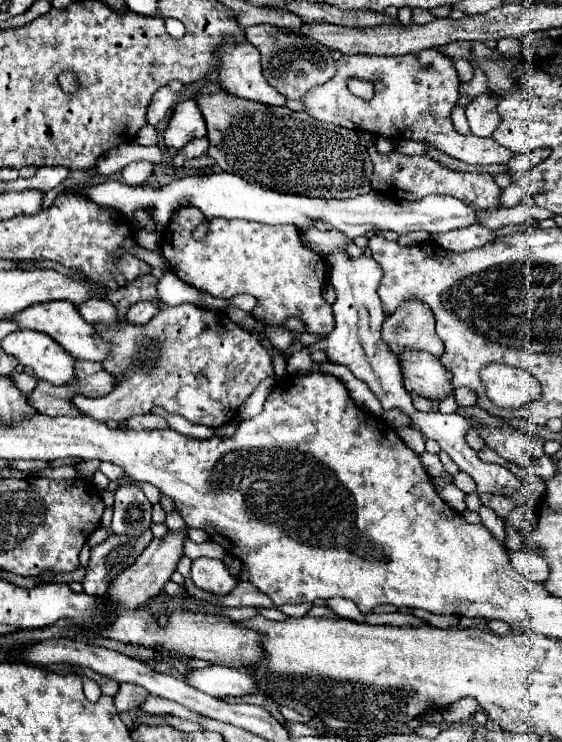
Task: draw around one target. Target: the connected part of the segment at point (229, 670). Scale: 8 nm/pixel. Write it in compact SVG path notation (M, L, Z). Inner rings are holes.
M208 665L206 669L194 669L188 673L188 685L192 685L198 691L204 691L212 697L242 697L258 691L256 677L244 669L234 669L234 667L224 667L224 665Z

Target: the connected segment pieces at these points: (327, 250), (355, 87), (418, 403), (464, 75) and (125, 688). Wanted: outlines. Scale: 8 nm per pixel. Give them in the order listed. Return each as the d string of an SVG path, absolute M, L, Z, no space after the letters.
M316 227L302 229L302 241L304 241L304 245L312 247L312 251L316 251L324 257L332 255L338 249L346 249L352 243L352 239L344 237L344 233L336 233L334 229L318 231Z
M350 79L348 85L352 85L352 93L364 101L370 101L374 97L374 85L370 81L358 81L358 79Z
M412 395L412 401L418 411L438 411L438 401L432 401L432 399L426 399L420 395Z
M450 59L450 61L454 61L454 67L456 67L456 71L458 71L460 81L462 81L462 83L470 81L470 77L472 77L472 67L470 67L470 63L464 61L464 59Z
M122 683L120 691L114 695L114 705L118 711L130 711L136 709L146 699L146 695L148 695L146 689L132 683Z

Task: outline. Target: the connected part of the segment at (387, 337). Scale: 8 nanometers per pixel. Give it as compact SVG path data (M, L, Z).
M420 301L404 303L384 321L382 341L394 355L400 355L404 349L428 351L432 355L442 355L444 351L444 343L434 331L434 315Z

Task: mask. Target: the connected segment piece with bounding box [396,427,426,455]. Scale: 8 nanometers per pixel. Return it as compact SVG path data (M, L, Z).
M404 427L396 431L400 435L400 439L416 453L416 455L424 455L426 447L424 447L424 437L420 435L420 431L416 431L414 427Z

